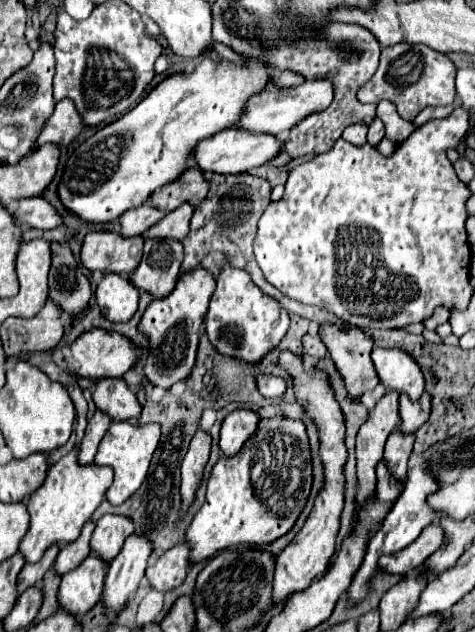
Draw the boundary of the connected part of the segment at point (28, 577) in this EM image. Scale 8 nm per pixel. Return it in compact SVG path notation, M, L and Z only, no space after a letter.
M56 547L56 549L48 549L48 551L44 553L44 559L42 559L40 563L32 563L32 565L26 563L24 569L22 569L20 575L18 575L18 593L24 593L26 589L30 589L30 587L34 587L36 583L40 583L42 577L44 577L44 573L52 567L56 555L58 555L58 547Z

